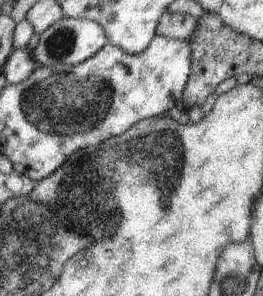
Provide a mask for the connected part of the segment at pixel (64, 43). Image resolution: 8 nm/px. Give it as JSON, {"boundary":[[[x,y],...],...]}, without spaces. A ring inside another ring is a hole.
{"boundary":[[[63,17],[47,27],[39,36],[39,42],[35,50],[32,50],[32,57],[39,66],[55,66],[59,63],[68,65],[77,65],[88,58],[91,58],[96,52],[99,52],[103,46],[108,43],[107,34],[103,26],[98,22],[89,19]]]}

